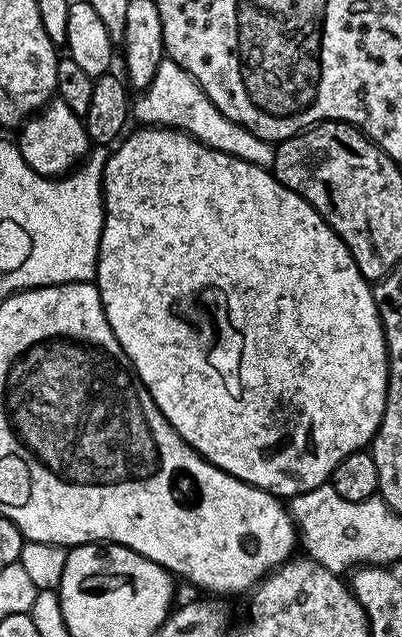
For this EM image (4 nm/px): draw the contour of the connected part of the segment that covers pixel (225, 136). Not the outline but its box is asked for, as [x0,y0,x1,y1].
[132,58,274,169]

